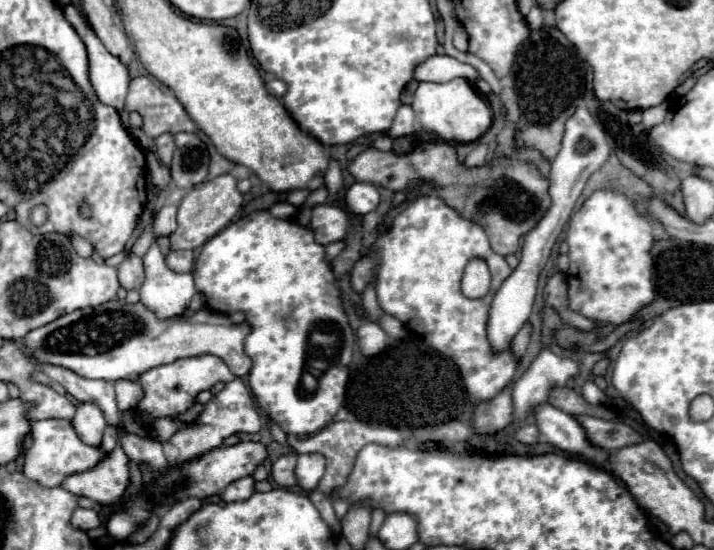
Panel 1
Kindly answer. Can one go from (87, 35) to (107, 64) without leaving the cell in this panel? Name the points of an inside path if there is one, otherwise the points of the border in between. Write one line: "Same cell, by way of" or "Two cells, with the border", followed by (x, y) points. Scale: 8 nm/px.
Same cell, by way of (95, 52)

